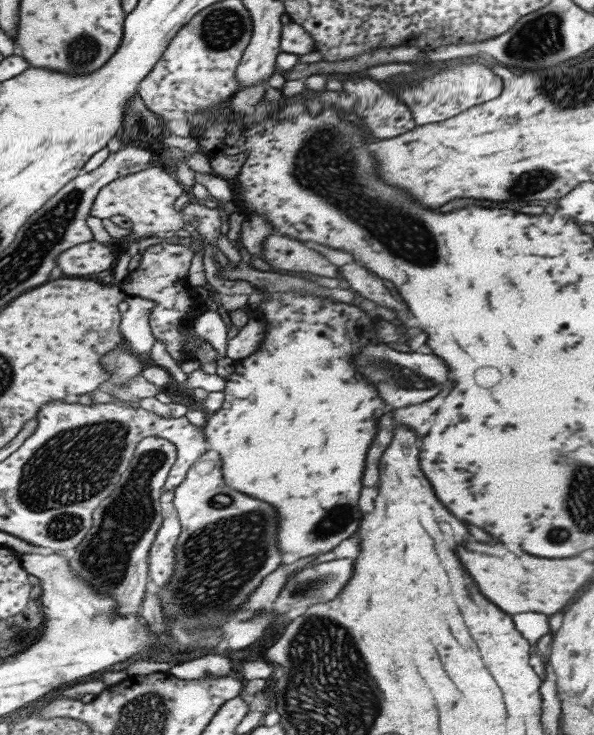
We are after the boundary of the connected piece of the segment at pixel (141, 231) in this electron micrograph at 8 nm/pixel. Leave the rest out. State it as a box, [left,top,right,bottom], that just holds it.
[90,167,186,244]

